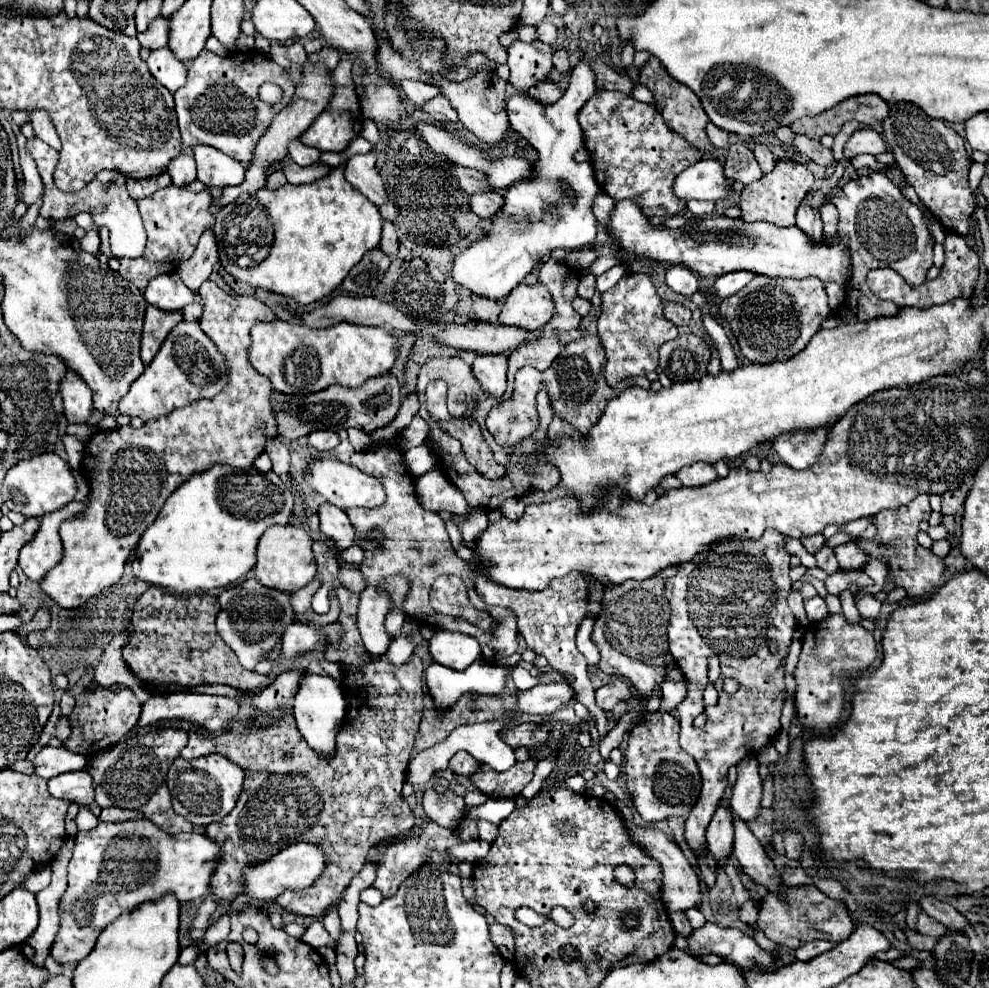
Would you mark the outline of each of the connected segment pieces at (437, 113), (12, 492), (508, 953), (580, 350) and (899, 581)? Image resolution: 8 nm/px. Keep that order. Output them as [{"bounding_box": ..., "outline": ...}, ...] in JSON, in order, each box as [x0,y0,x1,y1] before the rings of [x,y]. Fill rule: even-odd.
[{"bounding_box":[422,95,458,121],"outline":[[[436,95],[436,99],[430,99],[428,103],[422,105],[422,109],[434,119],[434,121],[458,121],[456,111],[452,109],[452,105],[448,103],[448,99],[444,95]]]},{"bounding_box":[2,453,76,517],"outline":[[[44,453],[36,455],[32,459],[24,459],[22,463],[16,463],[8,469],[4,487],[2,487],[2,499],[8,509],[20,511],[24,517],[42,517],[50,511],[56,511],[64,505],[68,505],[76,495],[76,481],[68,467],[68,463],[58,457],[56,453]]]},{"bounding_box":[490,923,514,959],"outline":[[[492,923],[490,925],[490,937],[492,937],[492,943],[496,943],[496,949],[500,951],[500,955],[504,959],[514,959],[514,937],[512,937],[512,931],[508,927],[502,927],[498,923]]]},{"bounding_box":[542,335,650,435],"outline":[[[592,335],[580,337],[568,345],[564,345],[562,353],[542,373],[552,409],[556,411],[556,415],[560,419],[570,421],[582,435],[586,435],[588,429],[592,427],[592,423],[598,421],[606,403],[612,397],[616,397],[620,389],[624,389],[626,385],[640,385],[642,389],[650,389],[650,381],[646,377],[630,377],[630,379],[622,381],[618,387],[608,387],[608,383],[602,377],[602,355],[604,355],[604,347],[598,337],[592,337]]]},{"bounding_box":[856,495,944,597],"outline":[[[918,495],[910,505],[898,507],[896,511],[880,511],[880,515],[874,515],[874,525],[878,529],[876,537],[872,541],[856,541],[860,549],[864,549],[868,561],[880,559],[888,565],[886,579],[890,579],[894,587],[906,589],[908,597],[924,597],[932,593],[938,587],[940,577],[944,573],[944,559],[934,555],[930,549],[924,549],[916,541],[918,525],[920,521],[928,519],[930,513],[932,509],[928,503],[928,495]]]}]

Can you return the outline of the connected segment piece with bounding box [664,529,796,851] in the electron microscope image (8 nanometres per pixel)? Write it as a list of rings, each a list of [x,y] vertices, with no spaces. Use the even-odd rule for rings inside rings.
[[[774,529],[764,532],[764,537],[758,541],[738,541],[738,539],[722,539],[720,543],[708,547],[706,551],[700,551],[694,555],[692,561],[680,563],[678,573],[674,577],[666,579],[664,585],[664,597],[670,603],[670,621],[668,621],[668,645],[670,653],[680,667],[680,671],[686,677],[688,695],[686,699],[676,707],[678,721],[682,725],[680,731],[680,745],[682,749],[692,755],[698,763],[698,769],[702,773],[702,791],[700,799],[692,807],[688,819],[686,819],[686,841],[694,851],[704,851],[706,847],[706,827],[720,805],[718,801],[724,797],[724,791],[728,787],[728,769],[732,765],[738,765],[744,757],[756,755],[760,749],[770,745],[778,731],[780,731],[780,713],[782,713],[782,693],[784,693],[784,659],[790,649],[790,641],[796,629],[796,619],[788,607],[788,595],[790,595],[790,557],[784,549],[786,539]],[[770,641],[778,643],[778,651],[770,651]],[[712,655],[718,655],[722,673],[716,681],[718,689],[718,703],[714,707],[708,707],[702,699],[704,687],[708,683],[708,659]],[[724,679],[734,679],[740,683],[738,691],[728,695],[724,691]],[[706,713],[708,721],[704,727],[694,727],[694,717]]]

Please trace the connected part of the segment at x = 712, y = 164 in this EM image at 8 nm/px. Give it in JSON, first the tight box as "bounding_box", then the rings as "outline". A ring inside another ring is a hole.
{"bounding_box":[674,159,728,201],"outline":[[[702,159],[690,165],[674,179],[674,195],[682,201],[708,199],[718,201],[728,195],[728,185],[724,185],[724,169],[716,159]]]}

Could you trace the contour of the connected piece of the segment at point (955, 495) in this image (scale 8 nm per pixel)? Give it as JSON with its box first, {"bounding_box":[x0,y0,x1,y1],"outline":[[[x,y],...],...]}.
{"bounding_box":[942,491,966,515],"outline":[[[948,491],[942,495],[942,513],[944,515],[956,515],[966,501],[966,491]]]}

